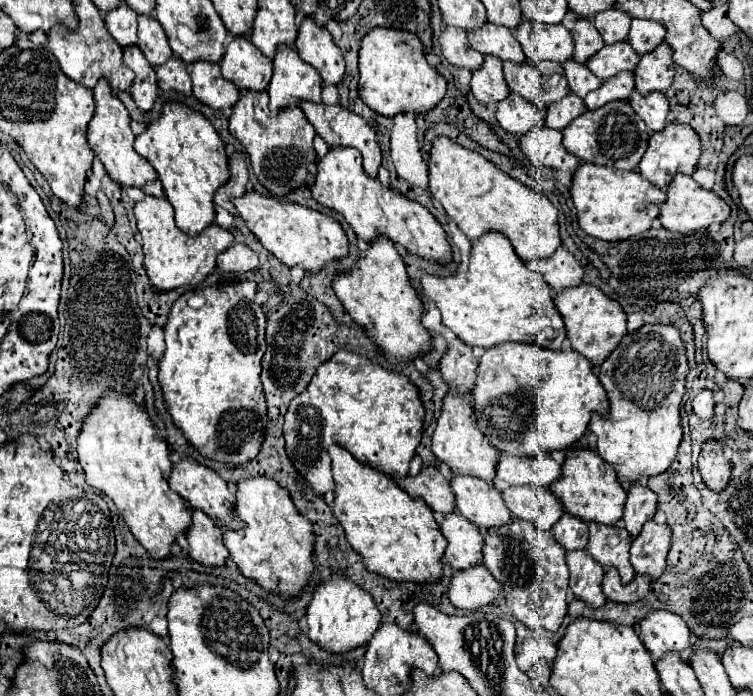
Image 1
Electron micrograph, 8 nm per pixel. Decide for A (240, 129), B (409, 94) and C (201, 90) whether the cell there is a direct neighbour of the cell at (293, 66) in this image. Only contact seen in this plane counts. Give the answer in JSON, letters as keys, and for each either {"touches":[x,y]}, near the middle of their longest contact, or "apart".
{"A":{"touches":[279,108]},"B":"apart","C":"apart"}

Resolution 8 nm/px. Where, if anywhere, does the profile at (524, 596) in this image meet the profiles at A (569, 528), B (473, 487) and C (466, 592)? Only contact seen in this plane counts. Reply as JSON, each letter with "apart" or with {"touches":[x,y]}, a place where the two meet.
{"A":{"touches":[557,541]},"B":{"touches":[498,525]},"C":{"touches":[492,575]}}

